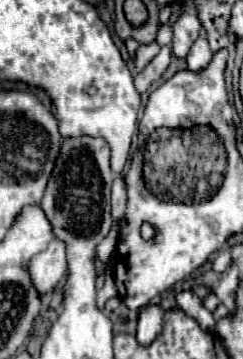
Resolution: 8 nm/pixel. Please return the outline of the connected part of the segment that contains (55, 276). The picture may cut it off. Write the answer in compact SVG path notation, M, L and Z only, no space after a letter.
M52 241L46 251L32 257L28 263L28 273L38 295L52 291L60 279L66 275L66 247L62 241Z

